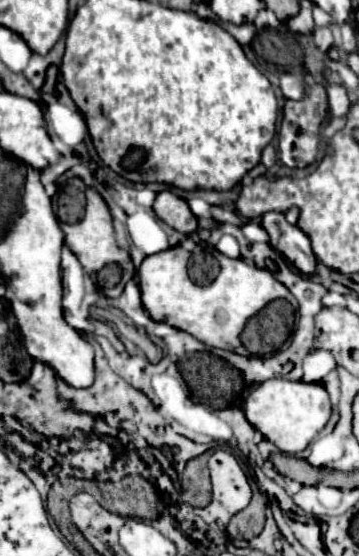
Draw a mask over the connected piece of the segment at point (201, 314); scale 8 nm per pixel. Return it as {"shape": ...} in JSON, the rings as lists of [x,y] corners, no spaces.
{"shape":[[[191,239],[173,249],[145,257],[139,267],[139,287],[143,307],[155,321],[187,331],[205,345],[227,349],[245,357],[249,351],[241,343],[239,335],[247,319],[279,297],[294,306],[298,304],[291,291],[273,279],[269,271],[259,269],[245,259],[225,257],[211,245],[197,247]]]}

